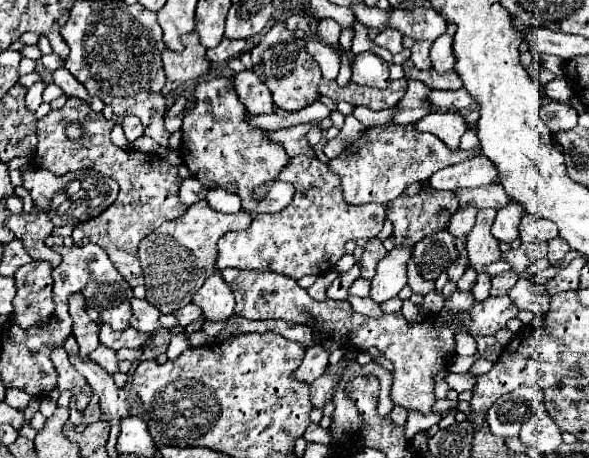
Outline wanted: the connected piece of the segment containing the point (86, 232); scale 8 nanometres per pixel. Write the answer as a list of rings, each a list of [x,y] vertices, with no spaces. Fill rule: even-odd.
[[[67,98],[67,104],[59,110],[51,110],[45,118],[37,122],[37,150],[31,158],[31,166],[37,170],[49,170],[53,174],[67,174],[81,170],[81,166],[89,166],[93,170],[101,170],[109,178],[115,178],[119,184],[119,198],[97,218],[91,218],[73,228],[73,244],[83,246],[93,242],[101,246],[107,256],[113,260],[115,268],[123,274],[123,278],[131,284],[131,288],[143,284],[143,272],[137,258],[137,244],[143,236],[151,234],[157,226],[167,220],[177,220],[185,214],[185,206],[177,200],[177,168],[163,162],[155,154],[143,154],[137,150],[123,150],[109,140],[109,130],[113,122],[107,120],[101,112],[93,112],[83,100]],[[69,124],[79,124],[83,128],[83,136],[79,140],[71,140],[65,134]]]

